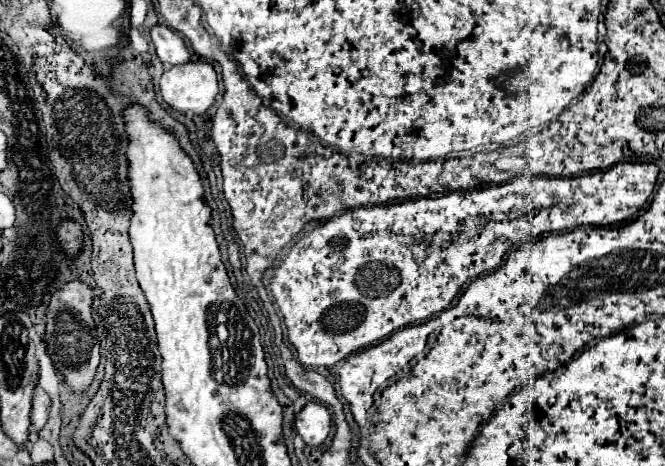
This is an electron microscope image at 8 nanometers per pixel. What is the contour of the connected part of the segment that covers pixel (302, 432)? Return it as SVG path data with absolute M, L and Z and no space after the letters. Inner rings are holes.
M316 401L306 403L300 413L294 415L294 433L304 439L306 445L322 445L330 433L330 411Z

